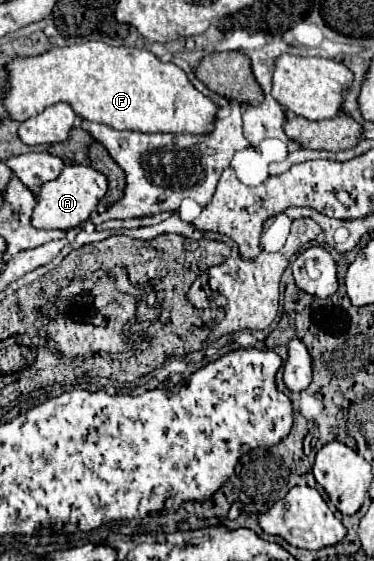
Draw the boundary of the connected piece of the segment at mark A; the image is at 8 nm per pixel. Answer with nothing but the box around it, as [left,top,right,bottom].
[33,164,107,230]

